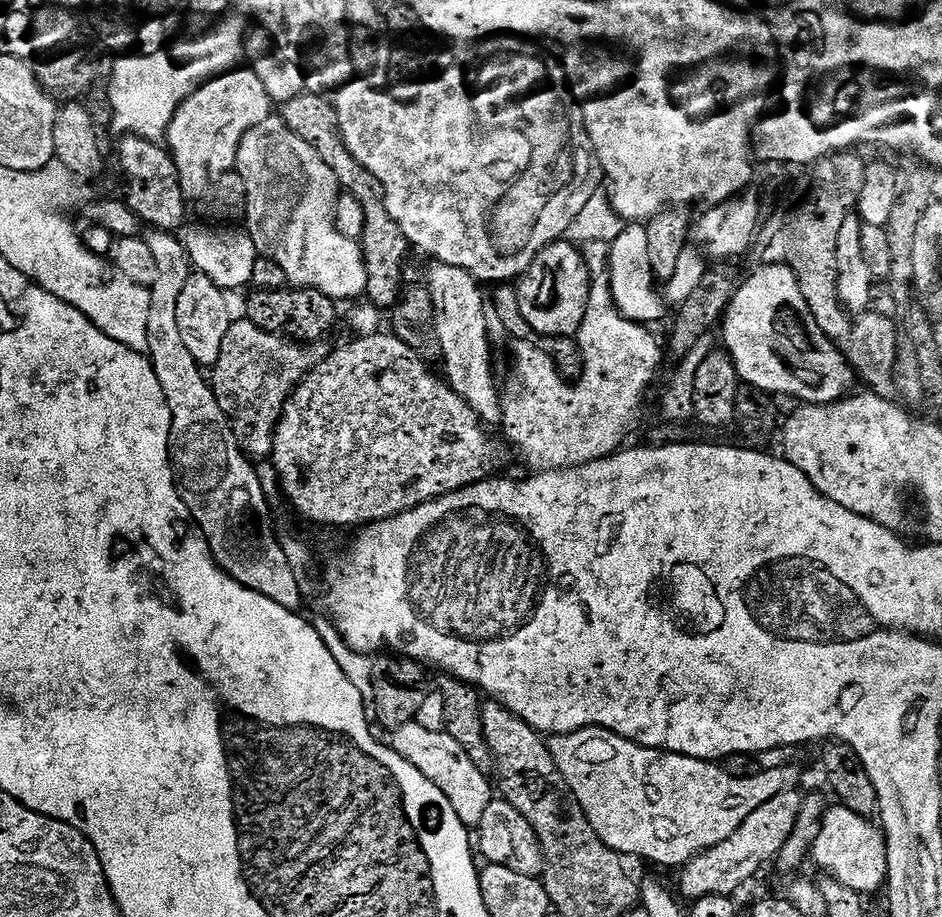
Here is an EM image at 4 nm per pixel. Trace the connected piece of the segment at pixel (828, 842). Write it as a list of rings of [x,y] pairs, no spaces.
[[[834,804],[825,811],[818,837],[812,844],[811,859],[826,872],[831,879],[867,896],[885,887],[888,878],[888,845],[884,831],[877,823],[842,805]]]

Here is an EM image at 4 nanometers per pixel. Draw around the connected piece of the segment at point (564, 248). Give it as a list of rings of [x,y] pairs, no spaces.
[[[561,238],[555,244],[545,244],[532,259],[527,272],[519,277],[522,316],[538,335],[575,337],[576,331],[583,326],[591,290],[588,263],[577,245]]]

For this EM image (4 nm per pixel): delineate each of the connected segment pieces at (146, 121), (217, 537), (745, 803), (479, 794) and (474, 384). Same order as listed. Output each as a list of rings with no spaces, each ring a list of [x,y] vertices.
[[[227,20],[197,40],[177,39],[171,45],[173,57],[170,48],[170,51],[155,52],[149,56],[124,54],[117,59],[120,61],[112,68],[112,85],[108,88],[108,100],[112,103],[112,128],[116,134],[163,141],[182,102],[186,102],[186,98],[190,98],[190,94],[197,92],[203,84],[237,67],[236,24]]]
[[[152,230],[147,233],[146,239],[150,251],[154,254],[154,259],[158,262],[158,282],[154,282],[150,290],[152,301],[150,302],[150,322],[146,322],[146,342],[148,343],[146,355],[152,361],[154,374],[158,374],[162,394],[166,394],[166,406],[170,406],[172,429],[170,430],[168,455],[172,462],[180,497],[182,502],[186,502],[194,522],[202,530],[212,556],[216,559],[216,565],[242,586],[258,594],[266,594],[266,598],[274,598],[278,606],[286,606],[286,610],[295,612],[301,607],[299,604],[302,584],[294,578],[293,567],[285,557],[285,551],[276,541],[273,521],[268,521],[270,509],[258,480],[257,465],[240,449],[232,423],[226,418],[222,406],[218,406],[218,398],[214,394],[205,369],[194,360],[189,349],[185,347],[184,339],[181,339],[181,331],[178,330],[178,298],[181,297],[182,288],[186,285],[190,275],[188,251],[184,249],[183,239],[177,238],[170,232]]]
[[[583,728],[569,736],[552,736],[548,749],[562,774],[566,786],[578,798],[590,826],[621,857],[641,856],[656,864],[665,864],[673,870],[691,862],[697,854],[726,842],[758,806],[770,802],[774,794],[797,787],[800,768],[788,767],[776,770],[756,770],[753,776],[731,776],[719,763],[683,756],[677,752],[663,752],[659,748],[647,748],[632,740],[608,732],[605,728]]]
[[[416,721],[404,723],[395,729],[391,736],[393,738],[390,739],[390,746],[412,766],[417,766],[418,770],[450,799],[450,806],[454,808],[463,824],[469,828],[479,827],[486,808],[494,799],[494,784],[484,772],[478,770],[478,766],[474,765],[469,754],[453,736],[447,730],[440,732],[423,729]]]
[[[433,263],[426,278],[426,285],[433,300],[434,336],[437,336],[444,356],[444,373],[446,382],[456,394],[488,426],[503,423],[503,399],[500,388],[496,386],[492,364],[490,362],[490,347],[492,342],[488,336],[486,304],[480,290],[481,283],[468,271],[456,266],[446,266],[445,263]]]

